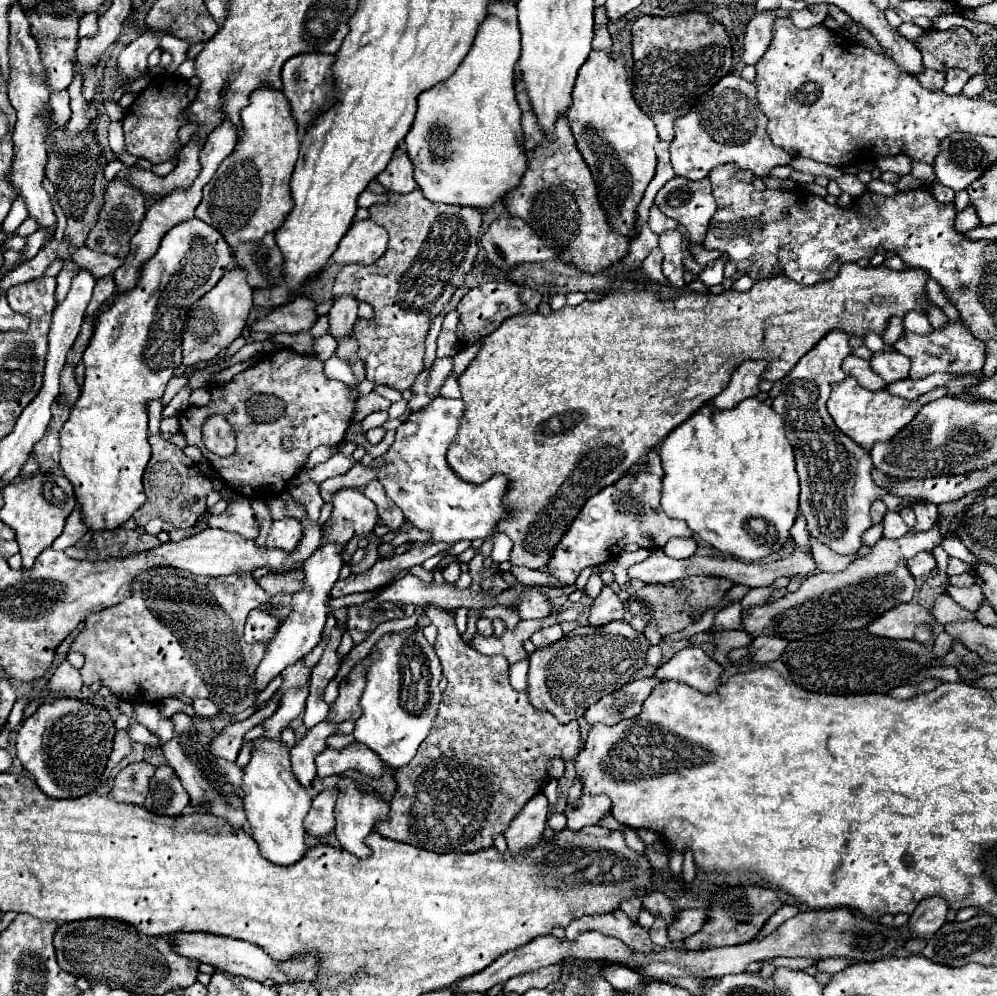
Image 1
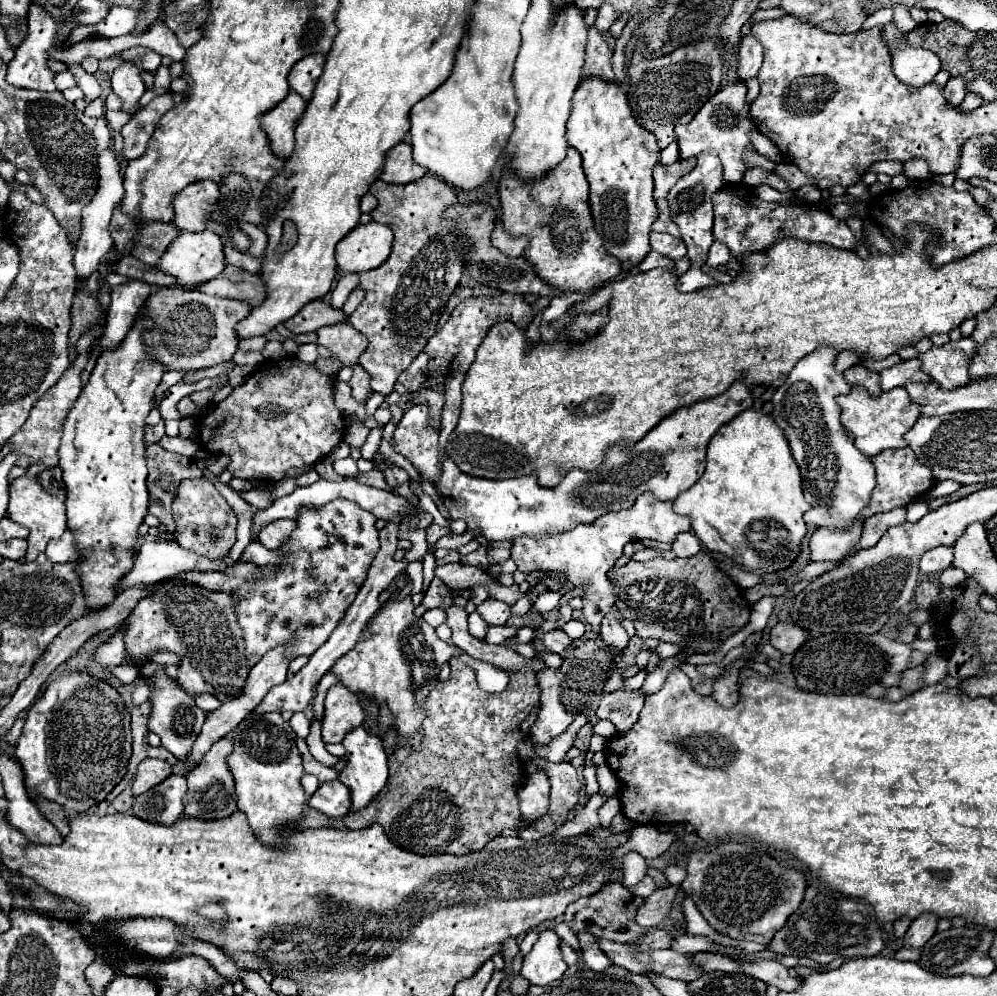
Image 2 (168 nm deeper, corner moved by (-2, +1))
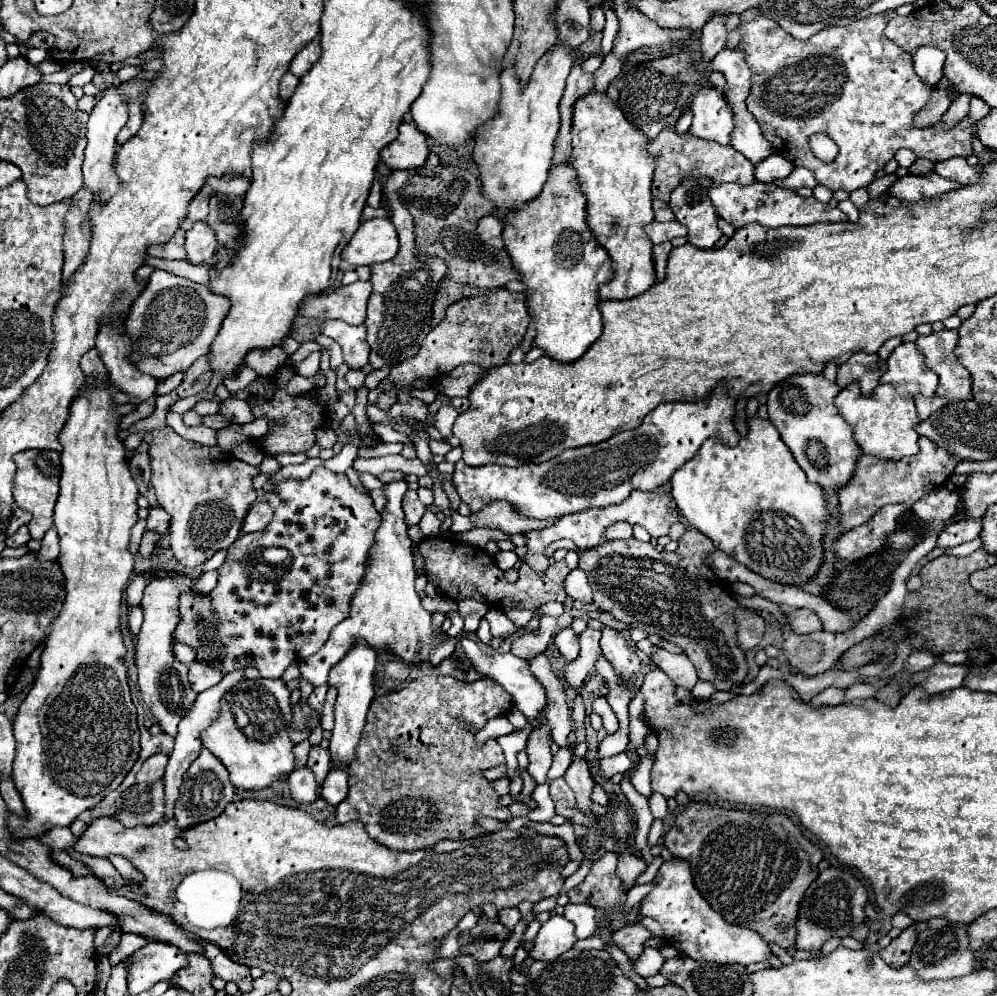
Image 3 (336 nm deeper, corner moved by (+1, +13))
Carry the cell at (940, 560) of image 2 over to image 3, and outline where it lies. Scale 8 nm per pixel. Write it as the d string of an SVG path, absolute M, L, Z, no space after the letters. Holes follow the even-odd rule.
M980 519L974 521L958 521L958 523L946 523L946 527L940 531L936 547L946 549L946 547L956 547L960 543L972 541L978 537L980 529Z

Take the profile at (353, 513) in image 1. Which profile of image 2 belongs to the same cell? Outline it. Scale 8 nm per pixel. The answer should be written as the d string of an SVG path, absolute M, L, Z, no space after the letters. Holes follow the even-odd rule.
M333 499L321 509L301 509L293 535L279 549L283 555L279 563L261 569L267 577L257 577L257 581L249 581L249 585L241 585L241 589L233 589L231 593L237 621L243 629L249 667L277 645L289 645L287 659L295 659L301 655L311 657L327 641L353 603L379 551L375 521L375 515L349 499ZM317 589L325 589L325 593L315 599L313 593Z

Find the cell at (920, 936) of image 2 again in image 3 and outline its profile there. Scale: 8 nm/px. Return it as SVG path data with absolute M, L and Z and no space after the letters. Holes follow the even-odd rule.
M914 925L906 927L886 949L880 951L882 959L884 959L888 965L894 965L894 967L906 965L906 961L908 961L908 957L910 957L910 951L912 951L912 947L914 947L914 943L916 943L916 935L918 935L918 931L916 931Z

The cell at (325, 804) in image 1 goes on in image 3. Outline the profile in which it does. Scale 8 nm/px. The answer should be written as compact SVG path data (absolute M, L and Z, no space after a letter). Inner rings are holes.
M332 767L328 777L320 787L320 797L330 805L338 805L348 793L348 773L344 769Z

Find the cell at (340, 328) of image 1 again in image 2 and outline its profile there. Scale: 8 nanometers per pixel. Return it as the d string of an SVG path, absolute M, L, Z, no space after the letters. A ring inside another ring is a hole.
M349 321L331 325L331 327L321 327L317 331L317 343L327 347L333 357L337 357L345 367L359 363L359 355L367 349L369 339L361 335Z

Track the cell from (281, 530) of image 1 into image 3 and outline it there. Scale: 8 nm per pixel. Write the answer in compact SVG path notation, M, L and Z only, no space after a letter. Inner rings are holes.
M268 503L252 505L250 511L248 511L248 515L244 517L242 531L254 533L254 531L260 531L260 529L266 529L266 525L270 523L272 517L274 517L274 509Z

